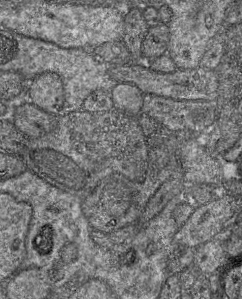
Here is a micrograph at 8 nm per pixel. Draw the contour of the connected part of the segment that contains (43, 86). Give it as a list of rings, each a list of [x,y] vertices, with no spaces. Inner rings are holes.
[[[44,72],[27,84],[30,102],[43,111],[58,116],[62,113],[64,90],[59,75]]]

